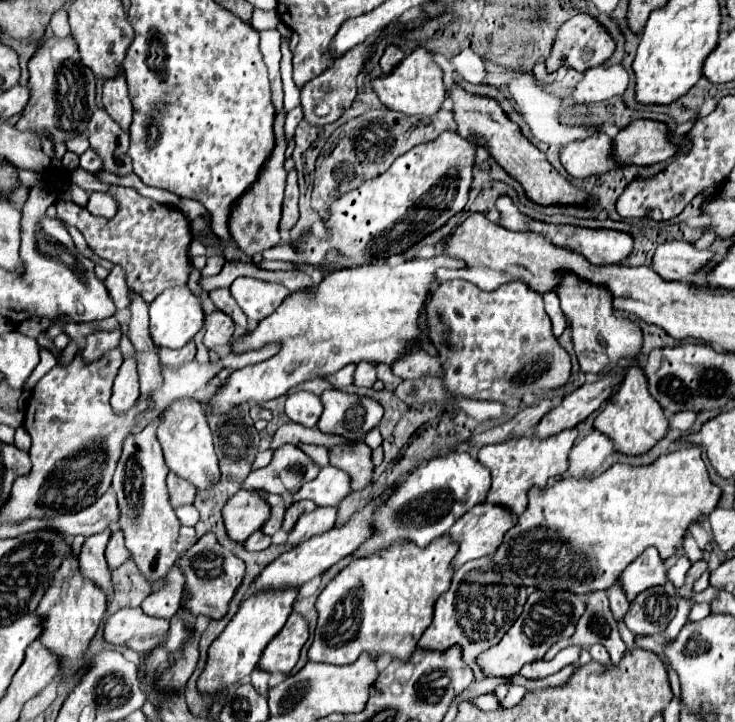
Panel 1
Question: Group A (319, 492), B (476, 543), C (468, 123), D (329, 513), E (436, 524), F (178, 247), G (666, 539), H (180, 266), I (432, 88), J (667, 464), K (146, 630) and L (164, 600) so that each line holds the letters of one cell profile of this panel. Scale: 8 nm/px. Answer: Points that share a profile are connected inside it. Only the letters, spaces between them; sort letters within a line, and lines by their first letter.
A
B
C
D
E
F H
G J
I
K
L

